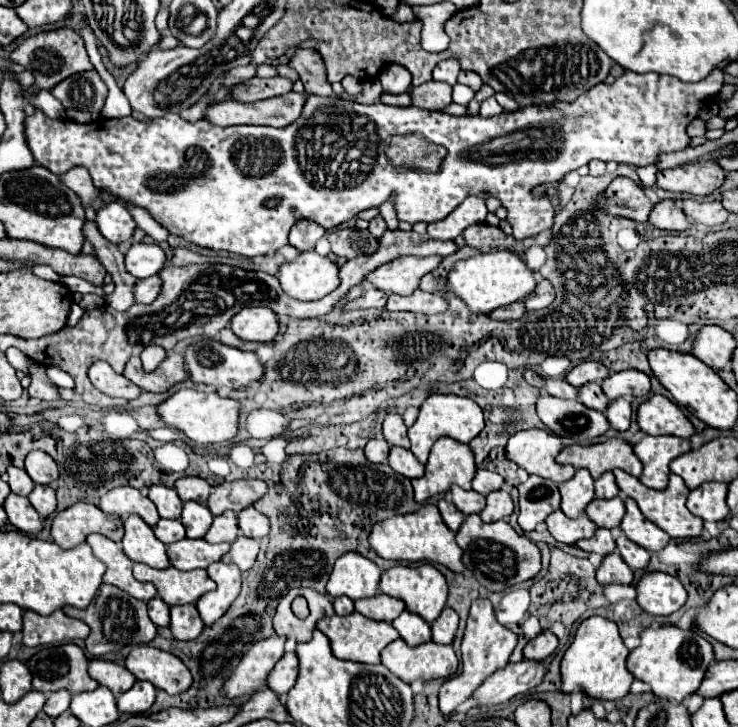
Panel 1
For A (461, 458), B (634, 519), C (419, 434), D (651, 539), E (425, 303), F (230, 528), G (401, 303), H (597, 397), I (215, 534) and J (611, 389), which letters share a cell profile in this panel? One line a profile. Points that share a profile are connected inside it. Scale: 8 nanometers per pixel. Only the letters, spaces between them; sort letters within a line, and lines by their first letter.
A
B D
C
E G
F I
H
J

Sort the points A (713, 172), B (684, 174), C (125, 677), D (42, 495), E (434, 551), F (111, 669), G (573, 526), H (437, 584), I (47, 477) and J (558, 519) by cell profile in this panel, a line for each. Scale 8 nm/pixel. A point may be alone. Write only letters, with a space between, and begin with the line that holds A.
A B
C F
D
E
G J
H
I

